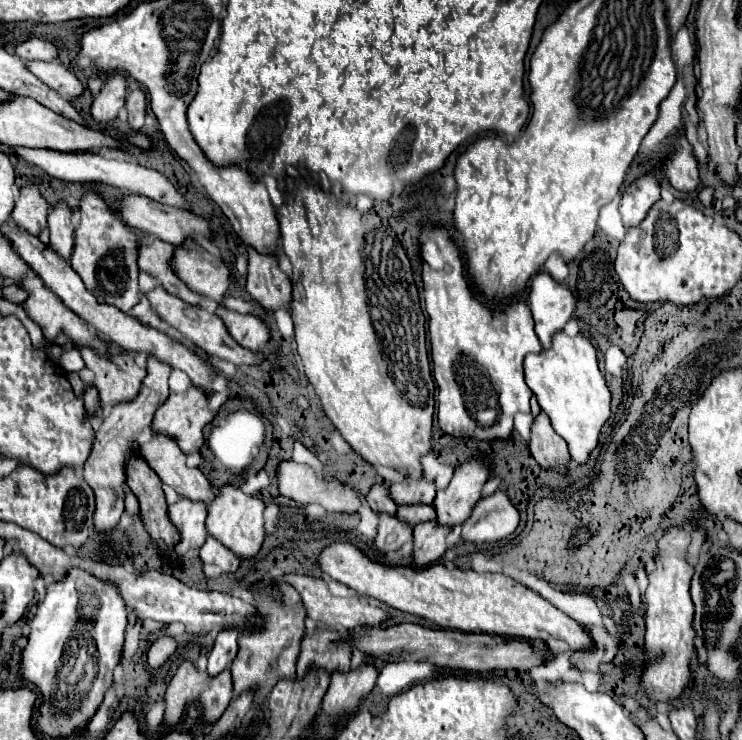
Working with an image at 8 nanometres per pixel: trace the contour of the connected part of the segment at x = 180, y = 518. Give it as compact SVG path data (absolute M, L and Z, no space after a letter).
M186 498L168 506L170 522L176 526L180 540L174 544L172 552L178 558L184 558L190 550L200 548L206 540L206 506L200 502L188 502Z

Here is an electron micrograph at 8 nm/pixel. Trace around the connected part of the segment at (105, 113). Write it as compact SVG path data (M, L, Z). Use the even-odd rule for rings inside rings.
M112 74L100 94L94 98L90 114L98 126L108 126L118 118L120 108L126 98L126 80L122 74Z

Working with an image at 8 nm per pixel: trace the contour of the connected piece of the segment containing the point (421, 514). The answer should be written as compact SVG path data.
M408 506L408 508L398 508L396 512L398 520L408 524L408 526L416 526L420 522L430 522L436 518L436 512L432 506Z

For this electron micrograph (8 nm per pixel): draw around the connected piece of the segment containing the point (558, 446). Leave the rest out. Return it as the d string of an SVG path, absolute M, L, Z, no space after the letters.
M540 412L538 418L534 418L530 452L542 468L556 468L560 474L568 472L568 464L572 460L568 444L560 434L556 434L544 412Z

